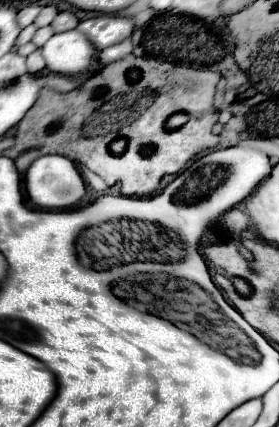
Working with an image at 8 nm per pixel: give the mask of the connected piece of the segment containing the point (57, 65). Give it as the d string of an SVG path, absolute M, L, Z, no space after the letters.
M76 29L52 35L40 51L50 73L68 77L82 75L88 67L92 67L92 63L96 63L96 49Z

